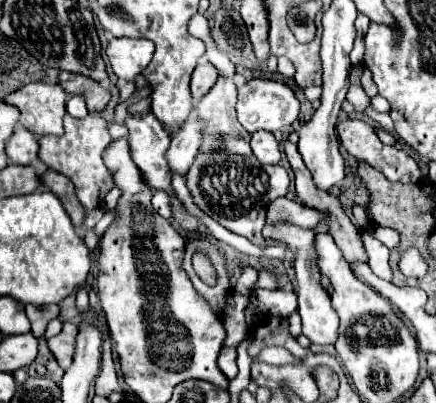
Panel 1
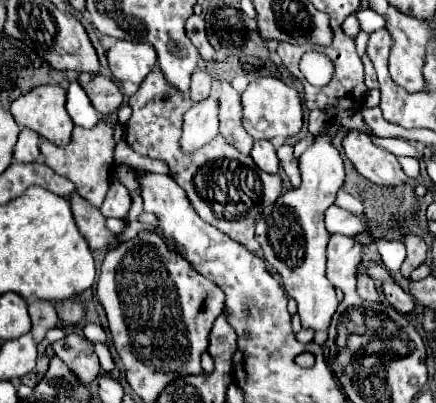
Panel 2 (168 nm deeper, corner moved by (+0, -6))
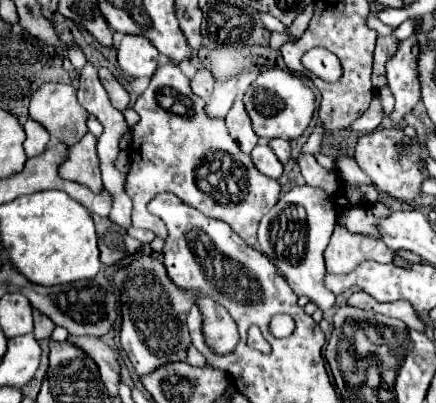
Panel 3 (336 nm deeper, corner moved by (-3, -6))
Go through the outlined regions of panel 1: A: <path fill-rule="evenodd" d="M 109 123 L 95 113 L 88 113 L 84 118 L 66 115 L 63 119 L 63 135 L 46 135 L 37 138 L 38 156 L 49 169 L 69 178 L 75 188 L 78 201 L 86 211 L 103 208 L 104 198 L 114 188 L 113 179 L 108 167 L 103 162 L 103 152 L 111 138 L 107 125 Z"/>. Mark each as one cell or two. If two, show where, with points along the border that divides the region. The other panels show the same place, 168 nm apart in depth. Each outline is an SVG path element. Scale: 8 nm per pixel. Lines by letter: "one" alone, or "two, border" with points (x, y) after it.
A: one

